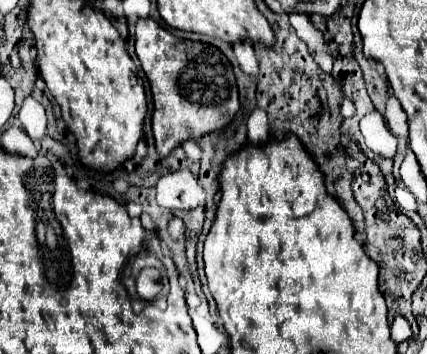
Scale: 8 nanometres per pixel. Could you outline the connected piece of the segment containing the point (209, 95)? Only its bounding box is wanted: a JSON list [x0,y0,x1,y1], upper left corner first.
[136,17,238,157]

